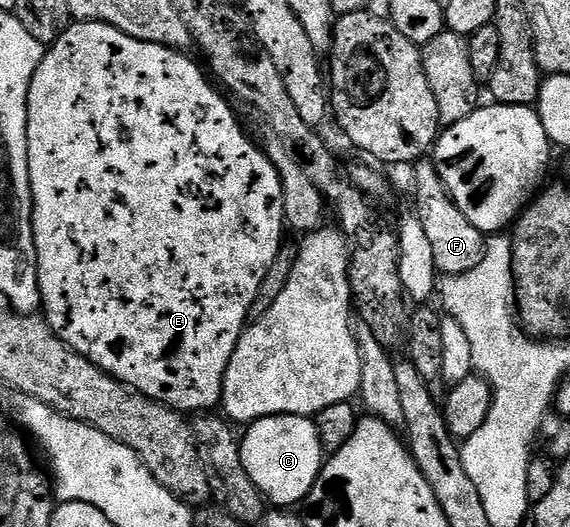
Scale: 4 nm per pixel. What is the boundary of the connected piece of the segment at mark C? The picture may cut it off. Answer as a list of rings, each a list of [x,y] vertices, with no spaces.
[[[296,415],[261,417],[241,438],[244,471],[256,483],[263,498],[274,507],[298,507],[312,491],[324,464],[320,435],[313,420]]]

